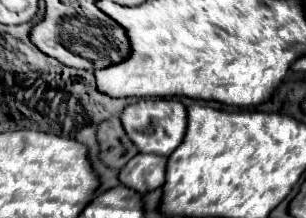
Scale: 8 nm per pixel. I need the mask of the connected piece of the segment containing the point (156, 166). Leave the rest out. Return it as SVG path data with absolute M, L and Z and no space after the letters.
M137 154L129 160L129 164L121 170L119 178L125 186L139 190L141 194L151 192L165 184L167 156L157 154Z

